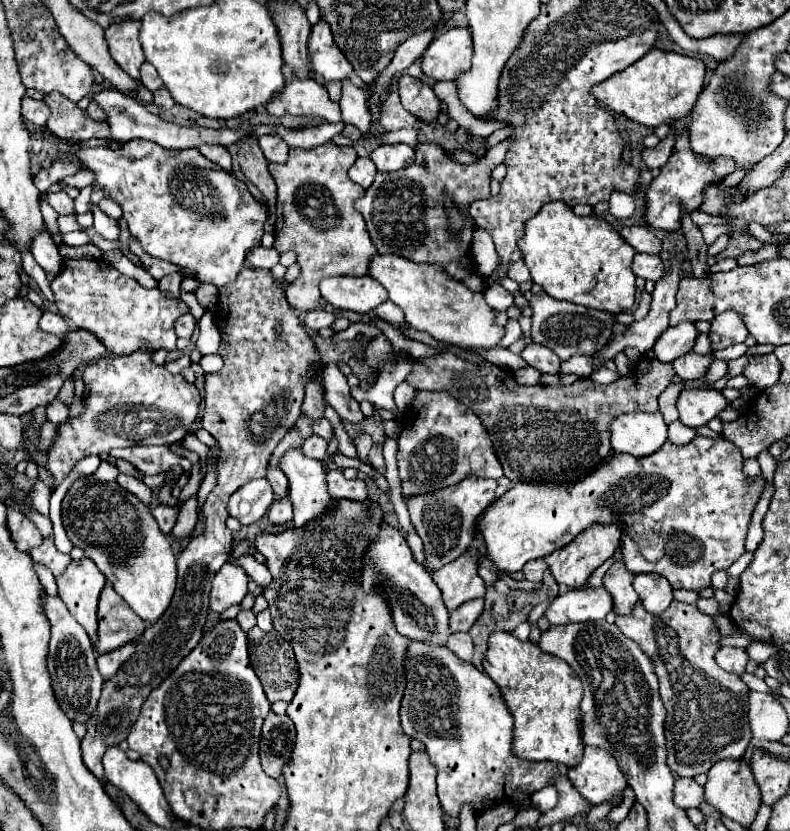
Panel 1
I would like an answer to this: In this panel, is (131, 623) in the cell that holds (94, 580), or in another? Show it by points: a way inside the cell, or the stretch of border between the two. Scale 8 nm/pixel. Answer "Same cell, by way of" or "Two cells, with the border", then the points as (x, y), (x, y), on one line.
Two cells, with the border (95, 648), (98, 640), (98, 603), (101, 592), (105, 587), (106, 581)

